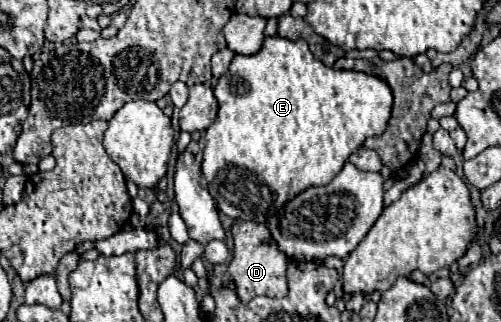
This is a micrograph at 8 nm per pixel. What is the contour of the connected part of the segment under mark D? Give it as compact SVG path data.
M236 220L230 228L230 232L234 238L234 254L232 254L232 262L228 264L226 276L234 282L240 302L250 302L254 296L270 296L270 298L286 296L286 292L288 292L286 262L288 262L288 258L278 250L268 228L264 224Z

